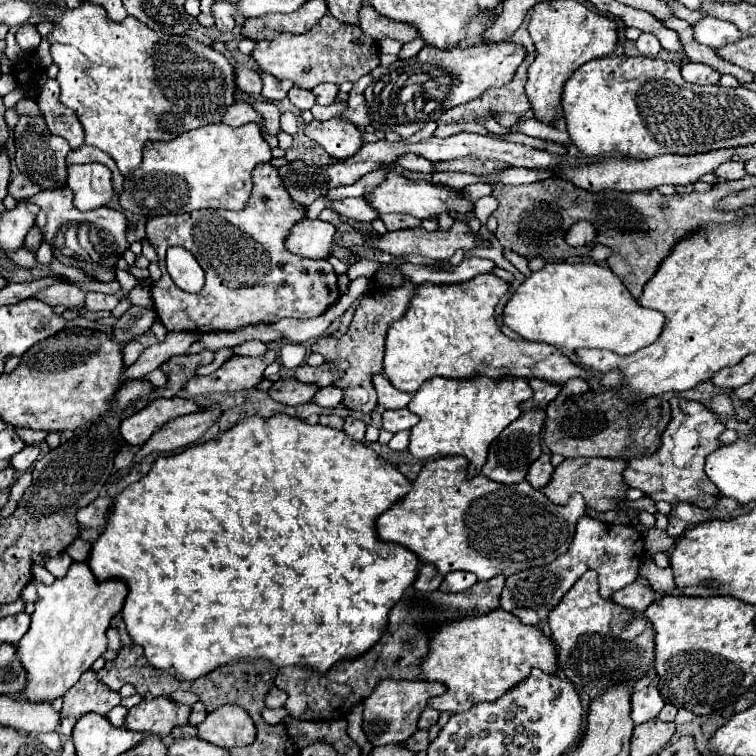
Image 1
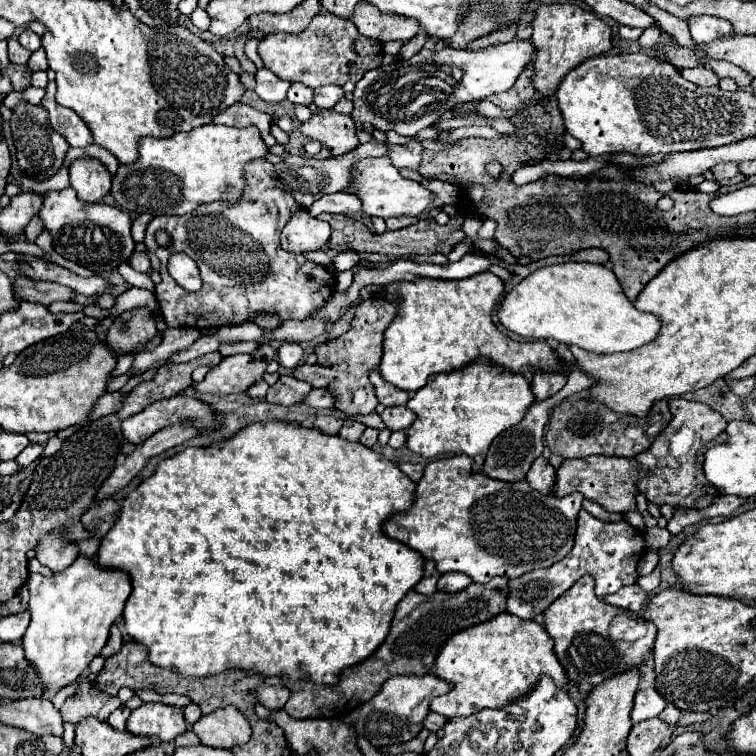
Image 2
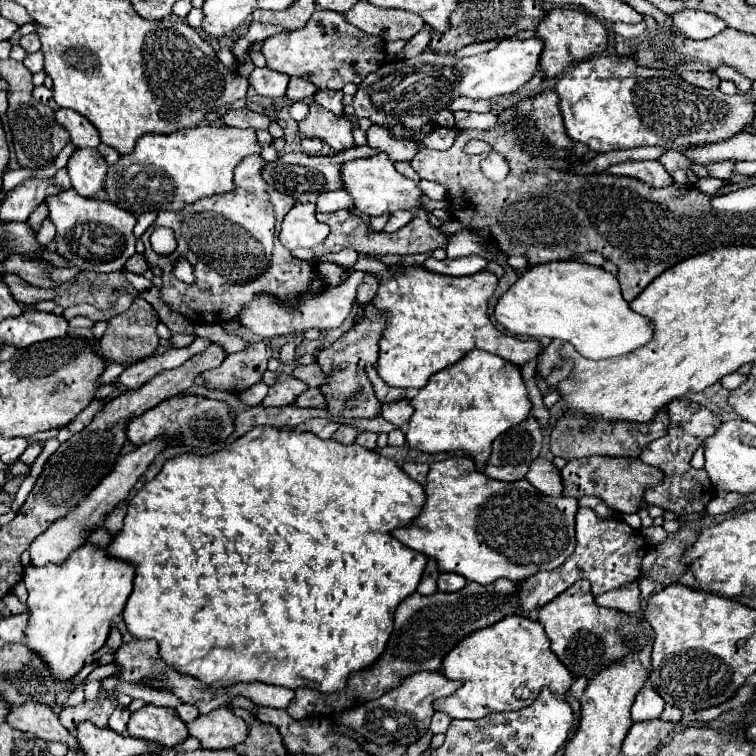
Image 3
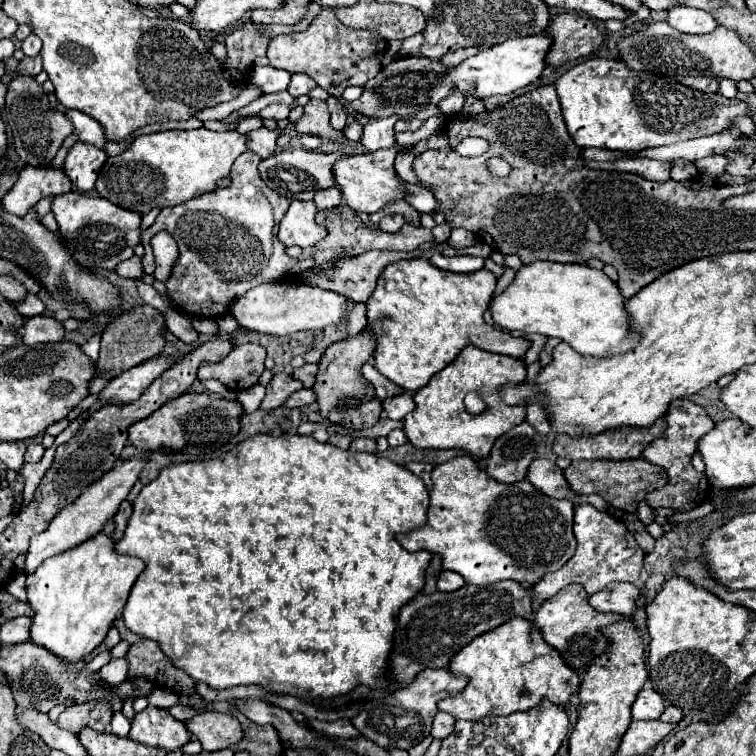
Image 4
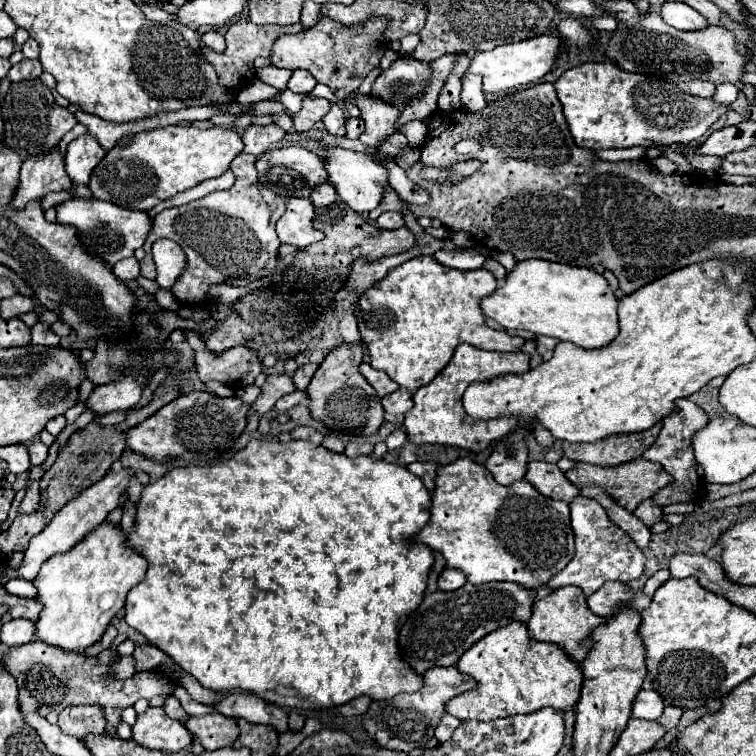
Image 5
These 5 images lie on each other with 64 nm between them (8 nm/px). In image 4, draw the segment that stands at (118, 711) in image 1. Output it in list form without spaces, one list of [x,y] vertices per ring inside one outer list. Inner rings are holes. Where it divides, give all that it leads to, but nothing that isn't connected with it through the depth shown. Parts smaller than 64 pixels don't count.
[[[118,712],[118,714],[112,718],[110,732],[112,732],[112,734],[118,734],[118,736],[128,736],[128,732],[130,732],[130,722],[126,720],[126,716],[124,716],[122,712]]]

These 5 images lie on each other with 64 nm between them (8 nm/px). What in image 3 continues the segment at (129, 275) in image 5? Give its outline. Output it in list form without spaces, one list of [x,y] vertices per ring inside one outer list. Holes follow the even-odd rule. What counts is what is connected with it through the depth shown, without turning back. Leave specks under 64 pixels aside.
[[[134,254],[134,256],[124,264],[124,270],[126,270],[126,272],[132,272],[132,274],[144,274],[144,272],[148,270],[144,256],[142,256],[142,254]]]

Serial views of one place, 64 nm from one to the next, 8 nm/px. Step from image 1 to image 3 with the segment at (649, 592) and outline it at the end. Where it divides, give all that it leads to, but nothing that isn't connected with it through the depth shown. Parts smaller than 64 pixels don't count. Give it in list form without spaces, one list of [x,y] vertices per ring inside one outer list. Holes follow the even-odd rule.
[[[632,582],[632,584],[620,586],[612,592],[604,592],[600,596],[596,596],[594,600],[602,608],[620,610],[626,614],[636,614],[640,610],[640,588],[638,588],[638,582]]]

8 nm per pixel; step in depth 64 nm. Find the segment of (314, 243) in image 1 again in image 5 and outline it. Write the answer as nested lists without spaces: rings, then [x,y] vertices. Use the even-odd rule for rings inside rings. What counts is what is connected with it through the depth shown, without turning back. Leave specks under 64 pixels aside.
[[[288,198],[286,212],[276,222],[280,242],[304,248],[322,240],[324,234],[312,226],[312,218],[314,218],[314,206],[308,198]]]

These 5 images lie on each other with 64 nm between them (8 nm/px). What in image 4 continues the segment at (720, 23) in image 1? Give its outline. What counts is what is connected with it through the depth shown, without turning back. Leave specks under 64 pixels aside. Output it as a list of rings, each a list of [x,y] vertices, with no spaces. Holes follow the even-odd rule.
[[[690,6],[668,8],[666,22],[684,34],[704,34],[704,32],[714,32],[714,28],[718,28],[712,16],[696,8],[690,8]]]

